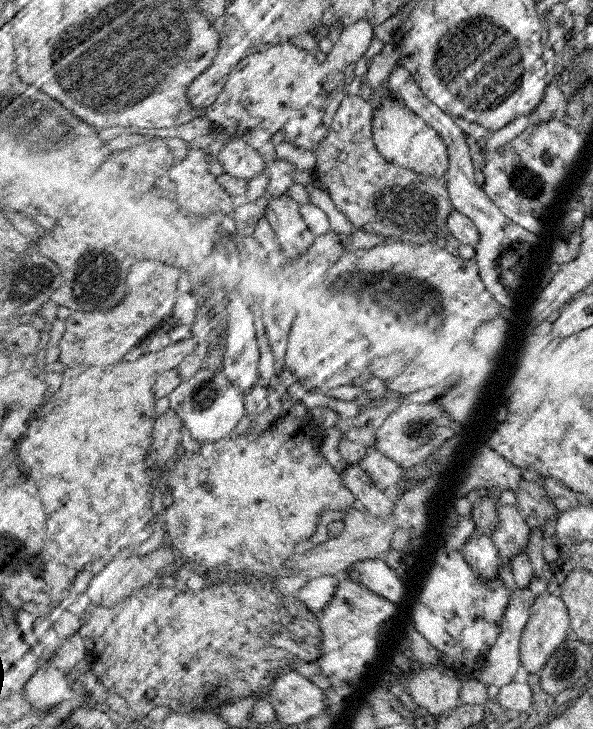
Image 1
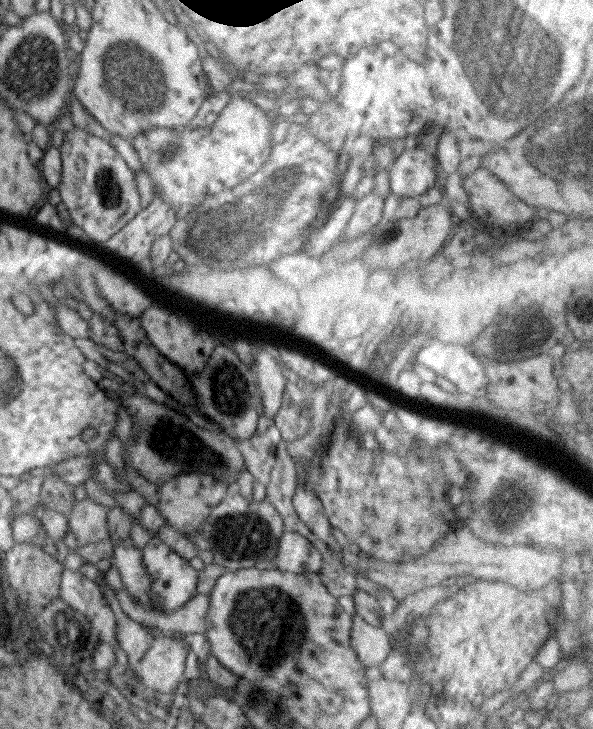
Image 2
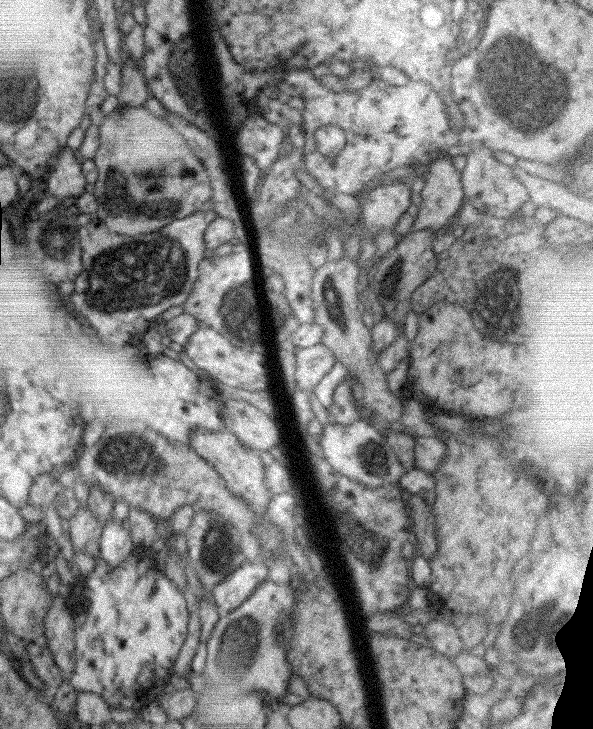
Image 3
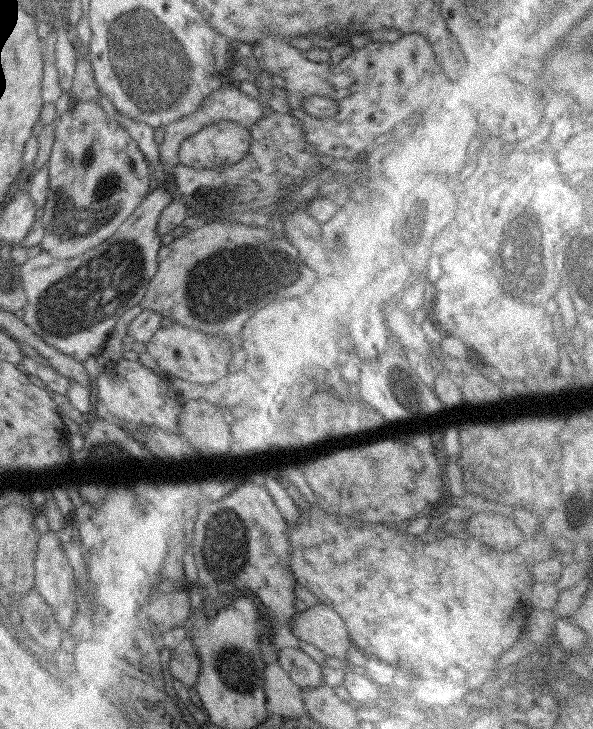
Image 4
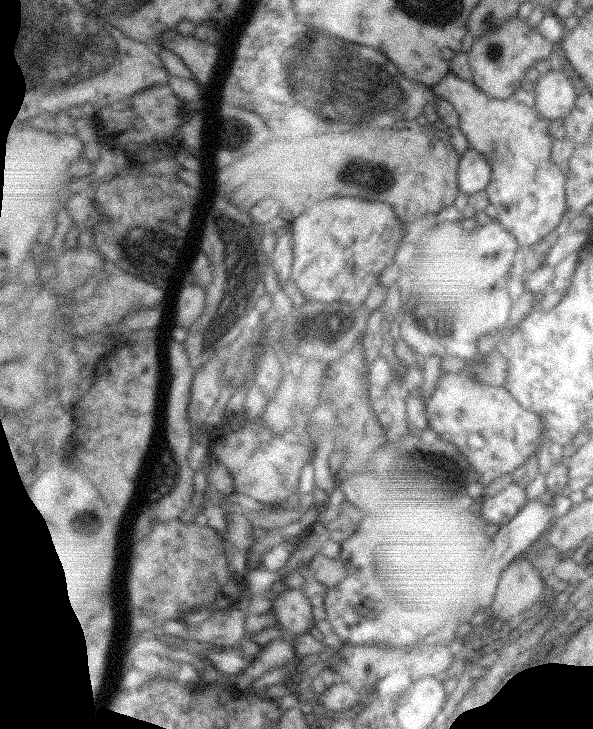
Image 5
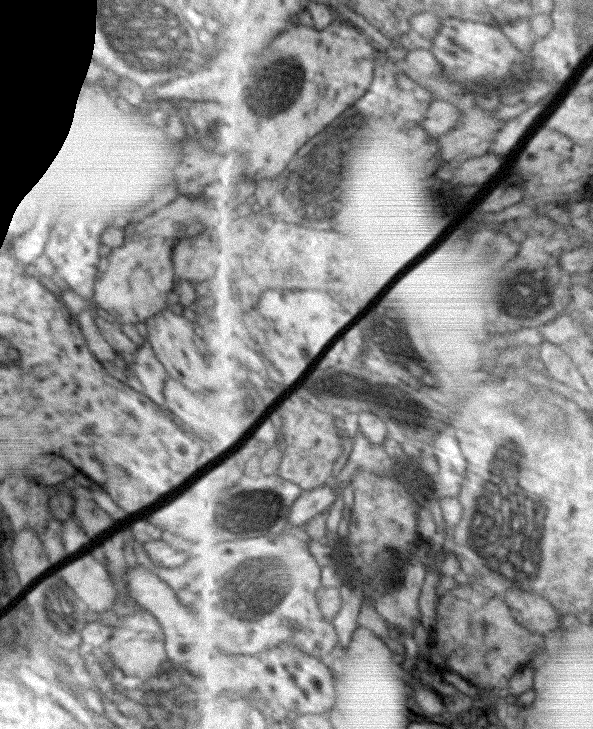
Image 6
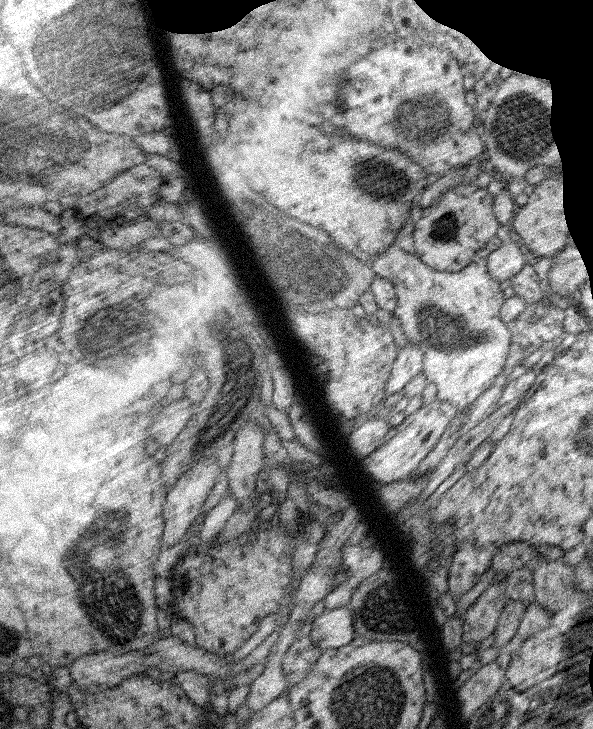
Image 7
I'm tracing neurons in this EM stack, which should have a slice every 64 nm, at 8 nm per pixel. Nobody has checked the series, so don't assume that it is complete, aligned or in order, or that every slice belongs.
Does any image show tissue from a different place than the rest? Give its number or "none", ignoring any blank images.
none

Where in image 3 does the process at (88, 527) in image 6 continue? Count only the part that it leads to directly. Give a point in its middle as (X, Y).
(85, 534)

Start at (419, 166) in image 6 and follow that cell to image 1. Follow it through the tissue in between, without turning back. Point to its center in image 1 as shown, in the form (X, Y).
(373, 194)

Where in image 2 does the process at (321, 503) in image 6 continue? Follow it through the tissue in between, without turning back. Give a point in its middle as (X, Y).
(297, 554)

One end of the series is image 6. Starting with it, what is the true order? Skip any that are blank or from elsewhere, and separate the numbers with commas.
6, 5, 7, 2, 1, 4, 3

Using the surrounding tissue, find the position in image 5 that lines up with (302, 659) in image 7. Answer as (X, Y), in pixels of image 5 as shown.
(346, 517)

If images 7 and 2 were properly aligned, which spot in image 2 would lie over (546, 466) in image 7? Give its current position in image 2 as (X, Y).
(43, 408)

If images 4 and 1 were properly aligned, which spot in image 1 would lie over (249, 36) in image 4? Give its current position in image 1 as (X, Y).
(375, 14)

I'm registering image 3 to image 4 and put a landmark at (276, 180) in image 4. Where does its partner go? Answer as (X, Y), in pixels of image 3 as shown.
(283, 221)

